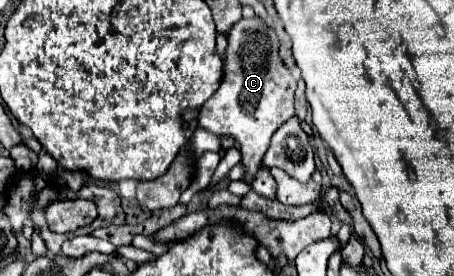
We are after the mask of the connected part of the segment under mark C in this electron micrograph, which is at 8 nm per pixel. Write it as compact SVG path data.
M256 16L240 20L228 34L224 80L200 108L200 126L214 126L216 136L250 136L250 176L254 176L262 168L272 134L294 116L294 90L296 80L278 56L276 32Z

